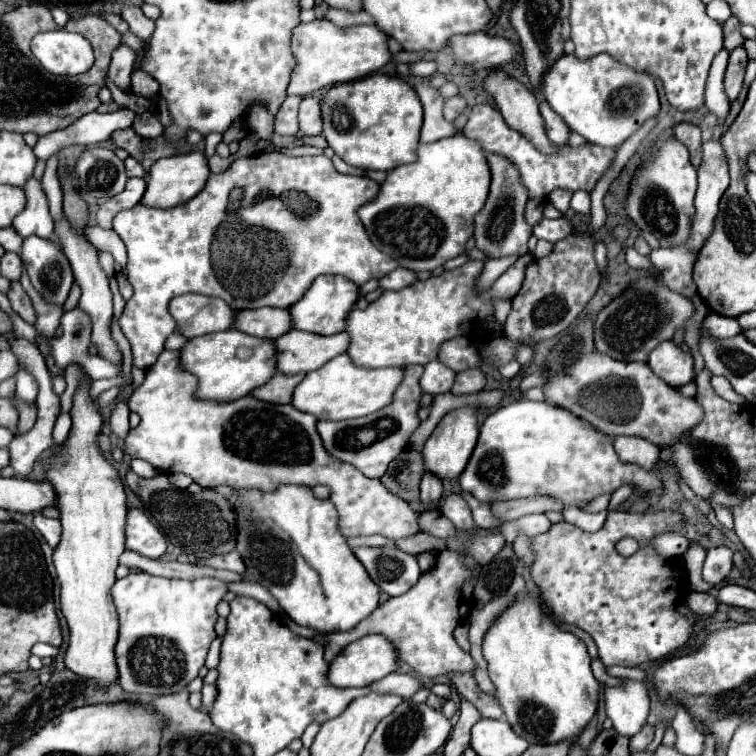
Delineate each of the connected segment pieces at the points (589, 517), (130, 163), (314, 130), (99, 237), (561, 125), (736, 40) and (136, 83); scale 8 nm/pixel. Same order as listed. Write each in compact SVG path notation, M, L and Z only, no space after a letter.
M564 508L562 514L564 514L566 522L570 522L570 524L574 524L574 526L586 530L586 532L598 532L606 522L608 512L602 510L598 514L588 514L588 512L580 510L580 508Z
M128 156L128 158L124 160L124 164L126 164L126 174L128 174L128 176L140 176L140 178L144 178L144 176L146 176L144 168L140 166L140 162L138 162L136 158Z
M316 96L302 98L300 112L298 112L298 126L300 126L300 132L306 136L318 136L322 132L322 118L318 112L318 98Z
M86 226L86 236L90 242L96 244L98 250L106 250L114 256L114 260L122 266L121 273L126 276L126 248L120 242L118 234L114 230L104 230L100 226Z
M540 102L540 114L544 118L546 136L550 138L550 142L554 142L554 144L566 144L568 142L568 132L570 132L570 128L566 126L566 122L546 102Z
M732 16L724 22L724 46L726 46L726 50L734 50L734 48L744 44L746 38L740 34L740 26L742 24L736 16Z
M132 74L132 92L144 98L154 98L158 94L158 82L150 74Z

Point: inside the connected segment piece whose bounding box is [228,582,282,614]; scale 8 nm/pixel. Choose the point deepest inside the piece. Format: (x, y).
(254, 590)

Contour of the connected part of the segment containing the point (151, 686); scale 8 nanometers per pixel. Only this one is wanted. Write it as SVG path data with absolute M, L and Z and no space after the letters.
M130 572L126 578L116 580L112 588L114 604L120 618L120 636L116 644L116 666L118 666L118 684L124 692L130 694L150 694L162 696L184 690L204 666L210 642L216 638L214 624L216 604L224 598L226 584L216 578L198 578L198 580L170 580L152 576L146 572Z

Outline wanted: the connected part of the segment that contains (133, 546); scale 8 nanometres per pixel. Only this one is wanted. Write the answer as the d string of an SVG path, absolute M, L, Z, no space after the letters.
M130 508L126 516L126 548L148 558L160 558L166 552L166 540L140 508Z

